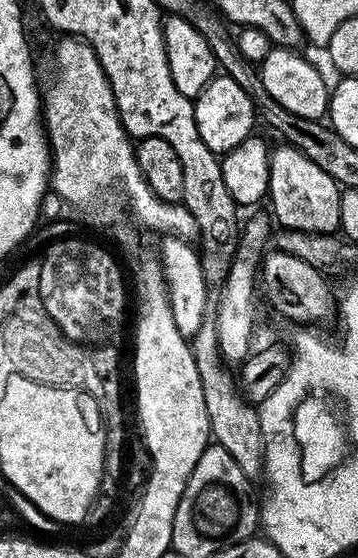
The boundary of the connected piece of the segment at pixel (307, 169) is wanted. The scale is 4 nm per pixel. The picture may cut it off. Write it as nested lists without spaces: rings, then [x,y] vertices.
[[[281,144],[278,147],[269,156],[267,195],[267,202],[273,205],[271,214],[276,225],[287,230],[302,230],[307,234],[336,235],[341,228],[339,200],[342,187],[331,180],[331,176],[323,172],[323,168],[311,164],[311,160],[307,160],[307,156],[303,156],[303,152],[299,152],[294,146]]]

